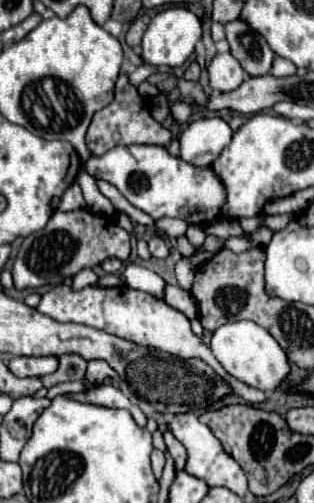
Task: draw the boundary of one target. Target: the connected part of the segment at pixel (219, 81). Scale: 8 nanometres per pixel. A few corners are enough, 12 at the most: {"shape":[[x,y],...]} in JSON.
{"shape":[[231,53],[215,55],[207,67],[215,91],[227,93],[245,81]]}

